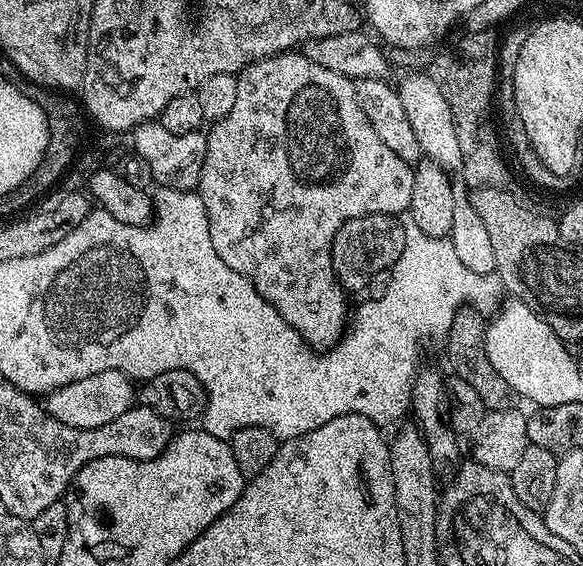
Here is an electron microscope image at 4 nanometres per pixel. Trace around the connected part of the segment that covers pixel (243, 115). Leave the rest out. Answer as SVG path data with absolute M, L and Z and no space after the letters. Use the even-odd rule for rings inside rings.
M294 50L285 51L282 55L270 55L268 59L257 59L238 72L237 101L234 102L233 109L225 113L225 117L214 120L210 127L211 131L206 132L207 152L197 193L207 214L209 237L213 241L213 249L217 249L217 257L221 257L221 261L225 261L229 269L244 275L255 286L257 293L261 293L261 297L265 297L265 301L269 301L269 305L273 305L273 309L277 309L277 313L281 313L281 317L285 317L285 321L289 321L289 325L293 325L297 333L301 333L301 337L309 346L316 349L334 347L348 326L349 307L347 311L348 296L339 284L339 278L335 276L333 269L331 260L333 237L337 229L341 229L341 225L345 225L345 221L353 217L406 212L411 206L413 197L415 173L412 166L401 161L401 157L397 157L397 153L393 153L393 149L389 149L389 145L385 145L385 141L381 141L381 137L373 133L369 117L365 117L365 113L361 113L361 105L357 105L355 85L352 80L333 73L333 69L324 69L322 65L317 65L317 61L309 61L309 57Z

